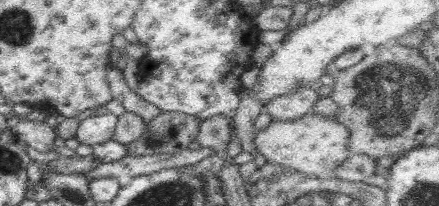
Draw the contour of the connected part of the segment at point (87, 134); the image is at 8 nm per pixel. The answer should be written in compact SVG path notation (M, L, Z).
M103 110L80 122L76 133L76 140L84 145L104 143L113 139L119 117L112 112Z

